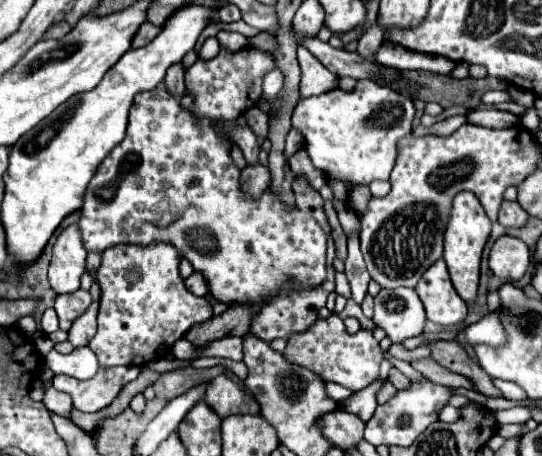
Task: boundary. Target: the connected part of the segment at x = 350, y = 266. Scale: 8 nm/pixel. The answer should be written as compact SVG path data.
M349 236L349 256L345 260L345 274L347 274L349 284L351 284L353 300L357 304L361 304L371 276L365 268L365 260L363 260L363 254L359 250L359 236Z

